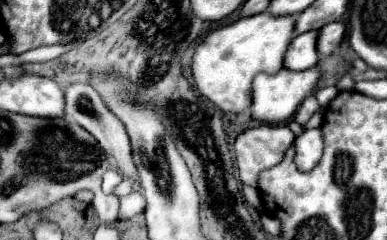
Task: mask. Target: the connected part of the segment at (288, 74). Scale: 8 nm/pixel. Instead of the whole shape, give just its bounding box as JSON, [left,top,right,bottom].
[252,68,320,124]

